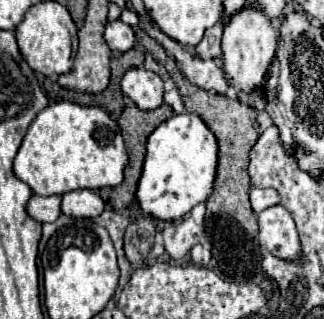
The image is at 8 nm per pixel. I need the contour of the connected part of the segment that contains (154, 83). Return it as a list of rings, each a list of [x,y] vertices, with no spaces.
[[[132,68],[124,74],[120,86],[122,94],[126,94],[140,110],[154,110],[162,104],[164,84],[162,78],[154,72],[148,72],[144,68]]]

